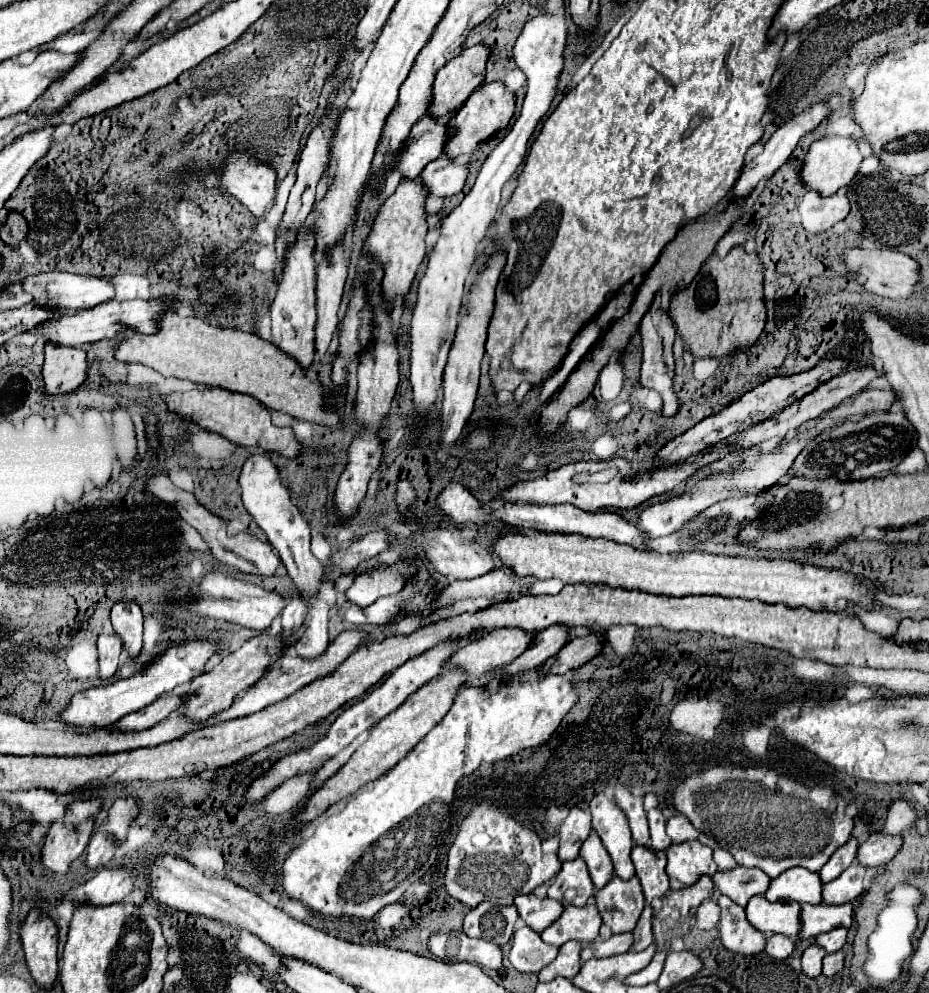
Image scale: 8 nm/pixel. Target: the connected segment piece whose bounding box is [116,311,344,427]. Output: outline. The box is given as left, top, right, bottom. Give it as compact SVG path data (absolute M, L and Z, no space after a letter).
M174 311L166 313L156 335L128 333L116 349L116 359L122 363L142 363L164 377L190 379L232 393L252 395L268 409L288 413L294 419L326 427L342 427L344 423L338 411L326 411L322 383L318 379L308 379L300 363L290 355L284 355L274 343L260 339L254 333L214 327L198 317L180 317Z

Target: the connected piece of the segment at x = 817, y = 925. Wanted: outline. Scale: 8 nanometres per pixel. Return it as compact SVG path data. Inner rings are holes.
M804 903L800 909L800 939L814 939L820 933L828 933L836 927L844 927L850 929L852 923L852 905L844 903L844 905L808 905Z

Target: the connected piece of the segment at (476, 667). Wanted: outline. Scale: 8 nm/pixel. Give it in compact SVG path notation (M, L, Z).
M504 627L484 633L478 641L456 651L444 671L450 667L464 667L470 677L490 673L520 657L528 649L528 643L532 643L532 635L534 633L520 631L520 627Z

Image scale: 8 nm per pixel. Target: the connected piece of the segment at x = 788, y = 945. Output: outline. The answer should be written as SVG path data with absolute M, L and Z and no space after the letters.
M772 935L766 939L764 953L774 959L786 959L794 951L794 941L790 941L784 935Z

